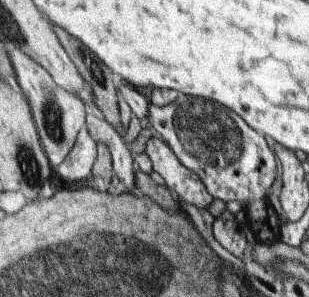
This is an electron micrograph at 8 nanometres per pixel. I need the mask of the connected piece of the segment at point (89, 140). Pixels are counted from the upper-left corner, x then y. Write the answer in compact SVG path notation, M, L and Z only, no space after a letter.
M84 126L79 132L75 146L63 163L56 168L62 180L86 180L92 176L92 167L97 157L97 142L90 136Z

